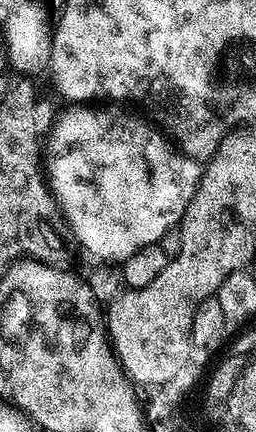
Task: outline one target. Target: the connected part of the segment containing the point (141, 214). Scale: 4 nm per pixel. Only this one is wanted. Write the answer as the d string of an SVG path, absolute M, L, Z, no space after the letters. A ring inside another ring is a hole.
M86 102L66 106L57 117L56 131L48 144L48 180L57 203L62 203L63 214L70 216L75 238L98 262L121 262L132 258L136 250L159 243L169 228L177 229L186 207L198 192L204 171L199 161L179 152L149 119L141 120L118 108L121 107L91 106Z

